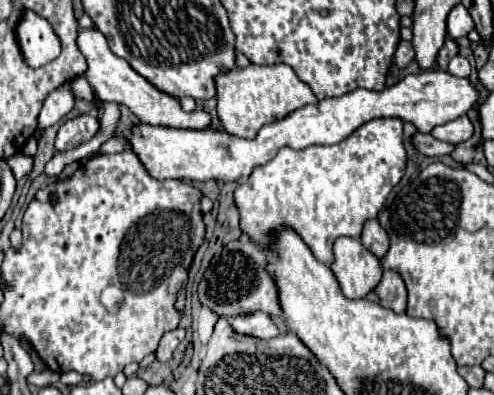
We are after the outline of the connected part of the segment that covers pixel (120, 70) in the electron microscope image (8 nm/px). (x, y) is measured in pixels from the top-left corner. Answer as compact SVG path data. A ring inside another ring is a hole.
M79 28L77 30L77 48L87 60L87 72L85 78L93 86L95 94L103 102L117 102L131 108L131 112L143 122L151 126L169 126L169 128L193 128L203 130L211 126L211 116L207 112L183 112L179 106L179 100L171 98L169 94L163 94L155 86L151 86L143 76L139 76L123 58L115 56L109 50L109 44L105 36L97 28Z

